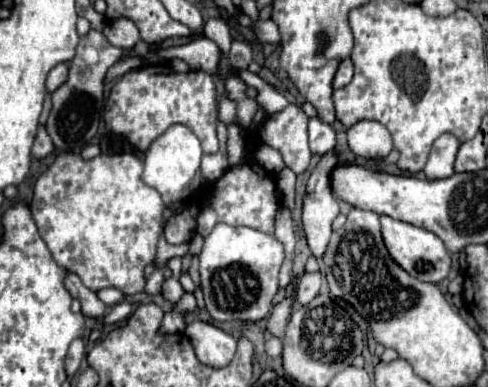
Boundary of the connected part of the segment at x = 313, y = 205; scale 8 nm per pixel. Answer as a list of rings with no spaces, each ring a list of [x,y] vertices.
[[[328,151],[322,155],[320,163],[314,167],[310,181],[306,185],[306,197],[302,205],[302,223],[306,231],[306,241],[314,257],[322,257],[328,239],[332,235],[332,221],[340,213],[338,199],[332,193],[330,171],[338,167],[340,155],[336,151]]]

